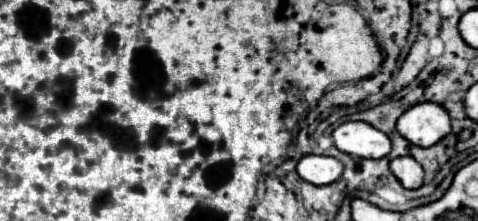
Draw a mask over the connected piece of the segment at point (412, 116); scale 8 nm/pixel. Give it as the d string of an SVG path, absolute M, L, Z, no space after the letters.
M416 104L398 118L398 132L410 144L430 148L450 134L450 116L438 104Z

